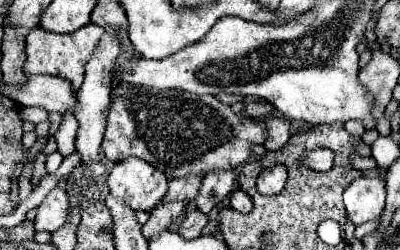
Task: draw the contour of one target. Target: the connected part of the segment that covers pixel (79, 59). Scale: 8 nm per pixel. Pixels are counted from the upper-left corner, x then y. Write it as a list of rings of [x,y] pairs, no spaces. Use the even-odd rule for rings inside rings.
[[[87,23],[87,27],[81,27],[79,31],[75,31],[75,35],[51,35],[49,31],[35,27],[27,35],[27,61],[25,61],[23,71],[27,75],[45,73],[45,75],[63,77],[63,79],[71,81],[73,91],[79,91],[79,87],[83,83],[83,67],[85,67],[87,59],[91,57],[91,53],[95,51],[101,35],[103,35],[103,27],[99,27],[95,23]]]

